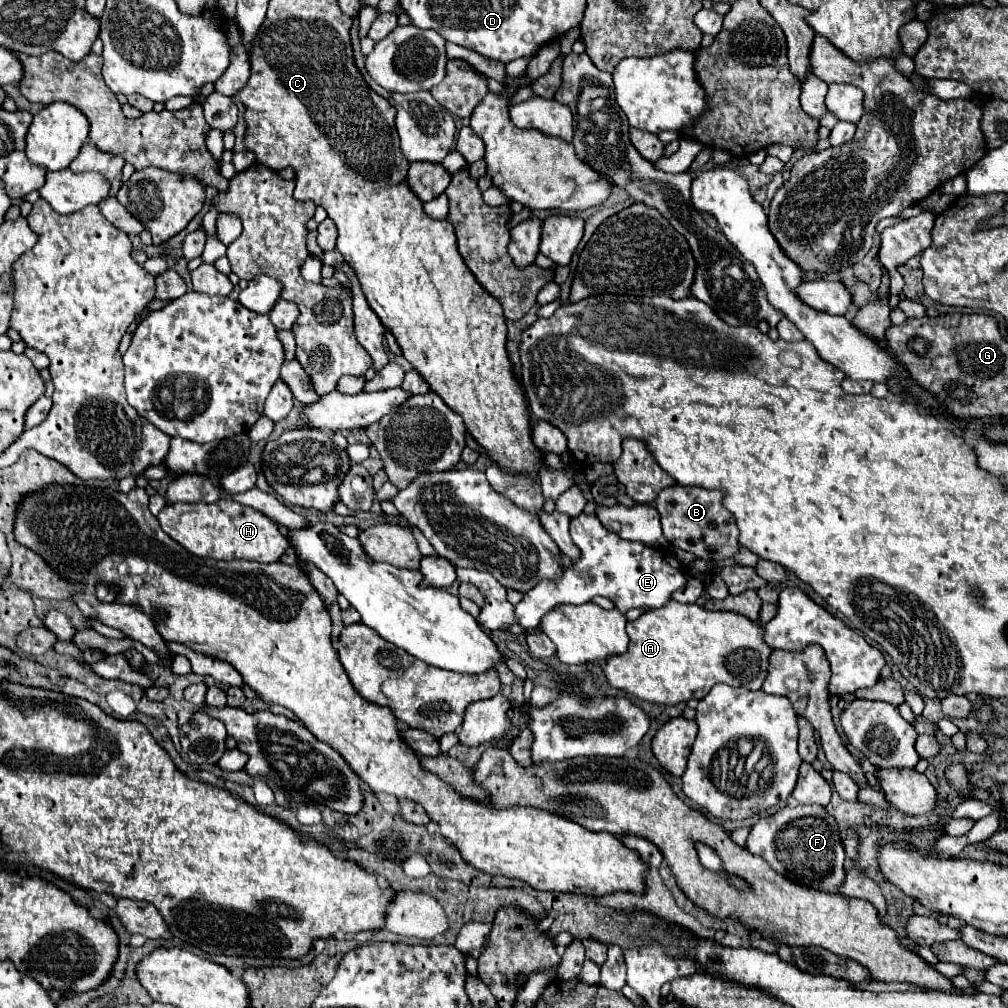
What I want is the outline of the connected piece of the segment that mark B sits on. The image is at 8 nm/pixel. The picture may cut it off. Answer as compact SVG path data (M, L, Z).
M672 485L660 491L656 497L656 509L660 513L662 533L664 537L684 549L694 553L704 561L724 561L730 559L738 551L738 527L734 515L722 503L724 491L708 491L702 487L684 487Z

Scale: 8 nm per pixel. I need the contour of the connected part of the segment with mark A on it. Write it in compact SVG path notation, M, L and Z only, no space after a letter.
M668 601L664 607L628 621L630 647L624 655L606 659L604 673L612 687L642 701L664 705L702 697L704 689L708 695L716 683L758 691L768 675L768 657L772 653L772 647L764 647L764 631L760 627L760 623L738 613L706 611L696 603Z

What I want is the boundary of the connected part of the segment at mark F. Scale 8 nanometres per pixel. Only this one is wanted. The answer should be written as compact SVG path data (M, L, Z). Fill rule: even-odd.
M796 805L782 807L776 813L760 817L748 835L746 849L752 855L764 857L770 867L794 883L820 889L826 893L838 893L838 887L844 881L844 847L840 831L832 815L820 805Z

